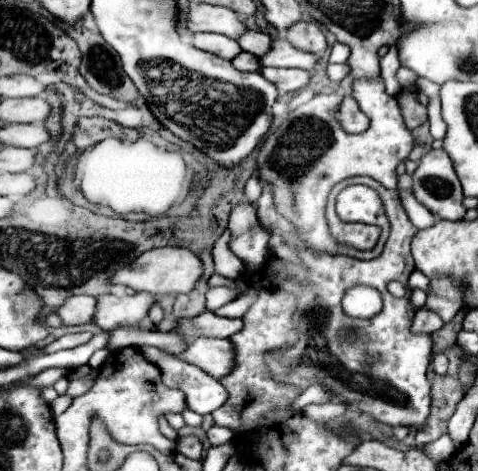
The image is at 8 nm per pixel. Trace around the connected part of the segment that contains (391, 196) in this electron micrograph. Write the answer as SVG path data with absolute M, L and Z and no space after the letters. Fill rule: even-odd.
M403 175L397 191L387 191L385 187L381 187L373 179L369 179L369 185L373 185L373 189L379 193L381 201L385 201L385 213L391 219L391 233L389 233L389 239L385 243L385 253L381 253L379 257L375 257L371 261L363 261L363 259L353 259L353 257L347 257L347 255L329 255L329 253L319 253L315 249L307 249L307 245L303 245L299 241L299 235L295 233L295 227L291 225L291 221L287 221L275 209L273 185L263 183L263 193L257 201L257 205L259 205L257 207L259 225L263 225L263 229L269 231L271 235L279 235L285 245L293 247L297 251L299 259L301 259L301 265L295 265L295 263L289 263L289 261L283 259L281 269L271 275L271 265L265 263L259 269L253 269L253 271L247 269L245 279L249 281L249 285L255 285L255 287L287 291L287 293L295 295L297 303L299 303L299 307L295 311L295 325L297 325L297 331L299 331L299 341L295 345L275 349L271 353L267 353L267 357L265 357L265 365L267 365L267 369L269 369L269 373L275 381L295 385L301 391L305 391L311 385L323 385L329 393L341 397L343 403L357 405L359 411L369 413L379 423L385 423L385 425L391 425L391 427L393 425L421 427L425 423L427 415L429 415L429 405L431 405L431 385L429 385L429 379L425 377L425 373L427 373L427 367L431 363L433 341L431 341L431 333L411 333L413 315L415 315L415 307L411 303L411 293L407 293L405 297L393 297L387 289L387 285L391 281L406 284L413 267L415 267L411 255L411 235L415 235L417 229L407 221L407 215L403 211L401 199L399 199L401 189L411 191L411 177ZM357 283L375 287L383 297L381 313L377 313L371 319L353 319L353 317L347 317L341 311L341 297L343 297L345 289L349 289Z

